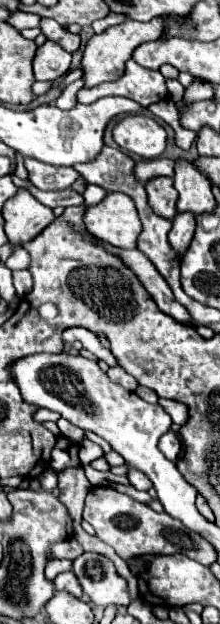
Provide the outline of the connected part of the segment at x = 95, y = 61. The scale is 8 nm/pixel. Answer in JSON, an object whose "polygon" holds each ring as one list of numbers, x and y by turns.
{"polygon":[[158,17,158,19,152,19,148,23,126,19,124,23,120,23,116,27,108,27,104,33,92,35,88,39,88,43,86,43,84,59,82,59,86,87,96,87,102,81,116,81,124,73,126,61,132,57,134,49,138,45,146,43,146,41,158,41,158,39,162,39,164,31,166,31,166,17]]}

